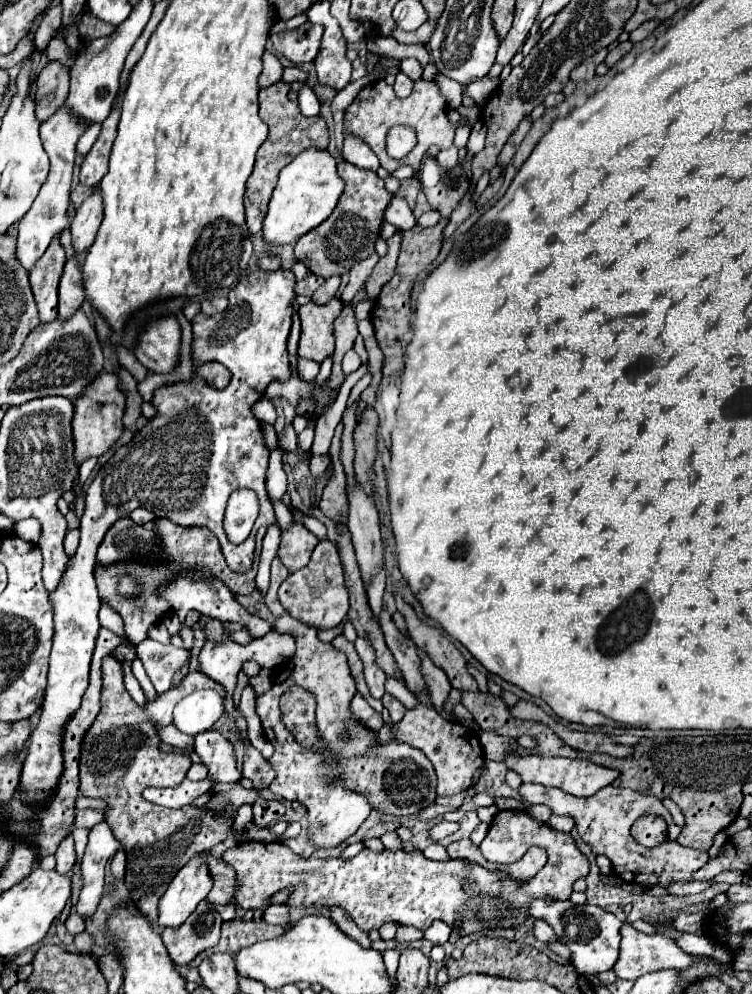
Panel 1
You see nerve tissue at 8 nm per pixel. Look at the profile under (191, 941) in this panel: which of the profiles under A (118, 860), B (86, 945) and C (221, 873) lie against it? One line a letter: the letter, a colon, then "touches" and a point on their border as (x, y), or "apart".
A: apart
B: apart
C: touches (210, 901)

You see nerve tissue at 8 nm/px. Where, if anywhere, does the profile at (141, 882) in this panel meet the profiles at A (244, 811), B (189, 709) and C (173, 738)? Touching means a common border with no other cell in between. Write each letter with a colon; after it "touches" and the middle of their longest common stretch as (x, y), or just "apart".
A: touches (235, 830)
B: touches (187, 696)
C: touches (163, 728)

